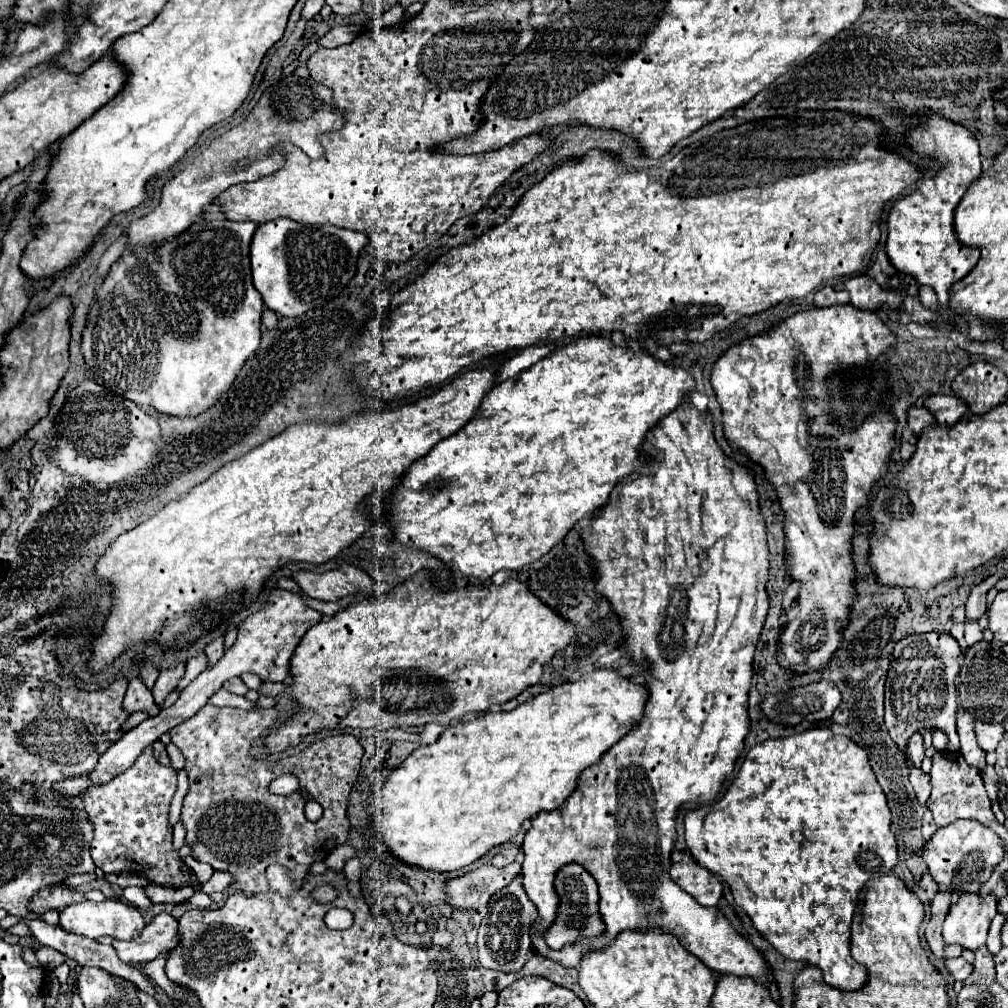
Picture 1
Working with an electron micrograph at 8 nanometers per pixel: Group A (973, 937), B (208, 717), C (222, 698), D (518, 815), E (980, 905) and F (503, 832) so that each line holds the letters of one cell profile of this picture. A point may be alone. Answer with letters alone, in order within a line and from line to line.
A E
B
C
D F

